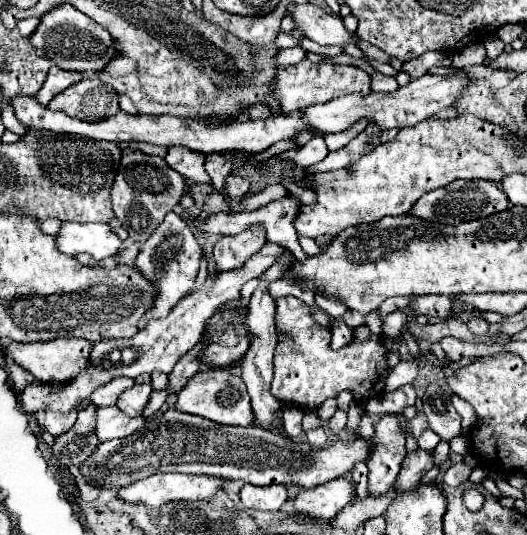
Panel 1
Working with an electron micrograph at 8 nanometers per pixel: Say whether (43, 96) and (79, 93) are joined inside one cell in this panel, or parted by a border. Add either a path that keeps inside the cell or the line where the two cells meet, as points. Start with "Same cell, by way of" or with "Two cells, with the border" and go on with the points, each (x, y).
Two cells, with the border (48, 107), (49, 103), (60, 92), (89, 76)

